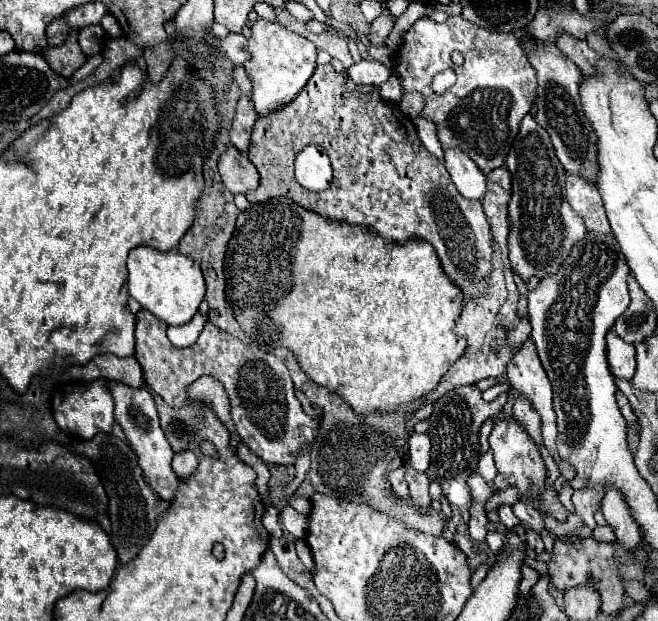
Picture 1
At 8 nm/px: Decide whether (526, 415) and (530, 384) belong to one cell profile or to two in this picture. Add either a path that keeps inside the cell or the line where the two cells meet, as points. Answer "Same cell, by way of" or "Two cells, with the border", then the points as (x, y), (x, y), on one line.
Two cells, with the border (519, 394), (525, 395), (531, 401), (531, 406), (540, 414), (540, 417), (542, 418), (542, 438)

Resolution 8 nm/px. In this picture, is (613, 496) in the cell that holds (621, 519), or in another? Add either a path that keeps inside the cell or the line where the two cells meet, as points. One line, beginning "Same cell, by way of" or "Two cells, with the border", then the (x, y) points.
Same cell, by way of (618, 508)

